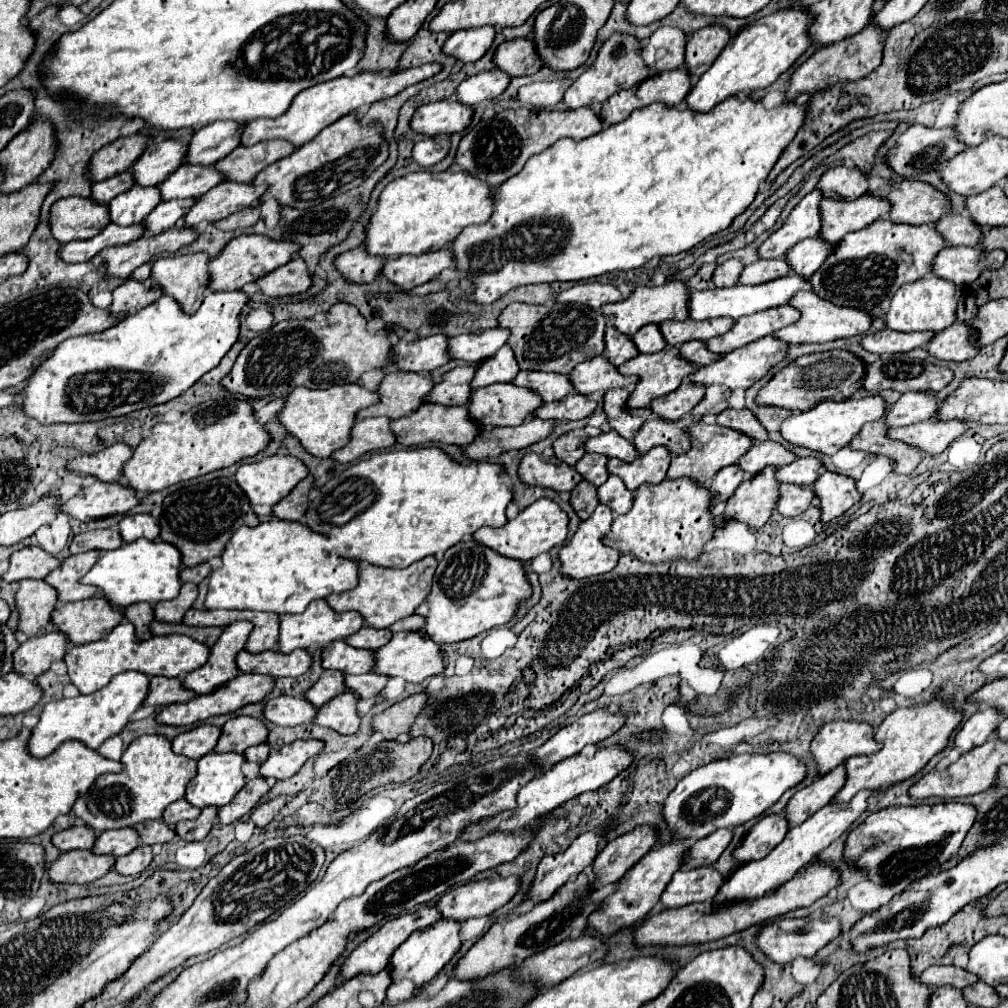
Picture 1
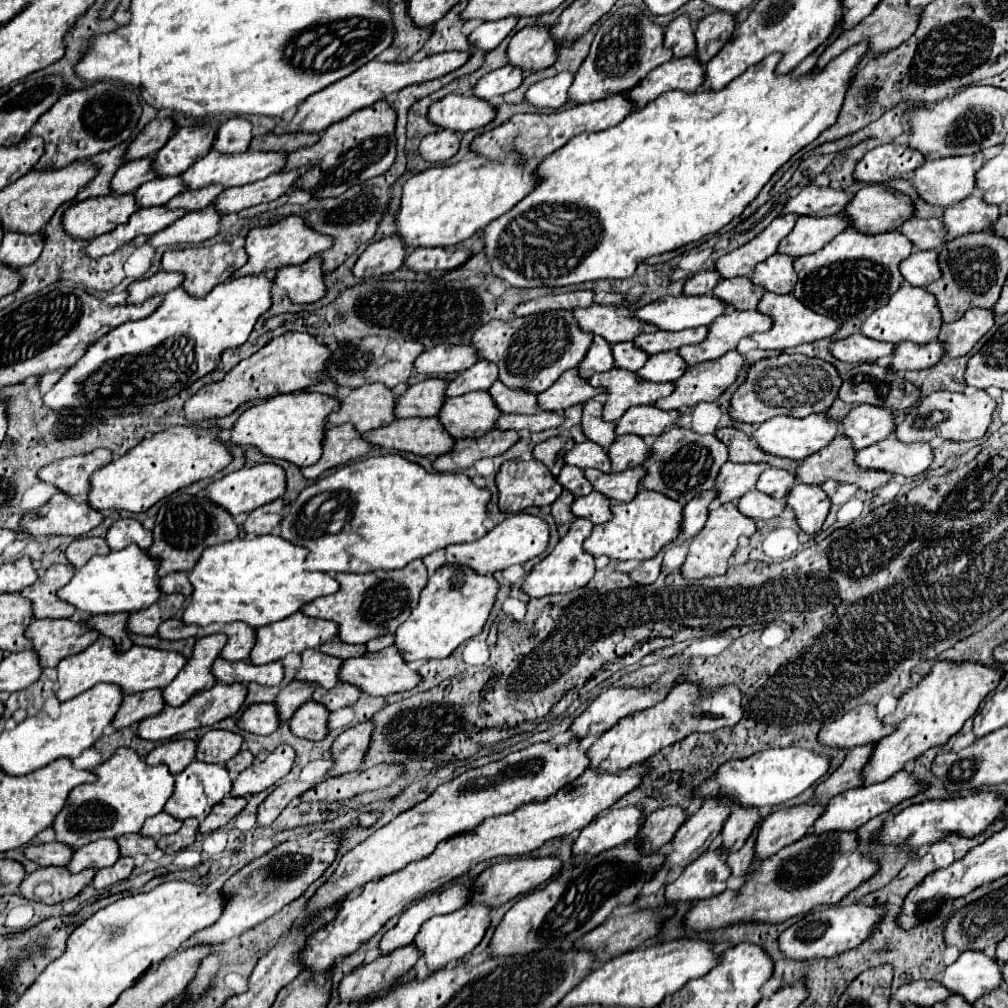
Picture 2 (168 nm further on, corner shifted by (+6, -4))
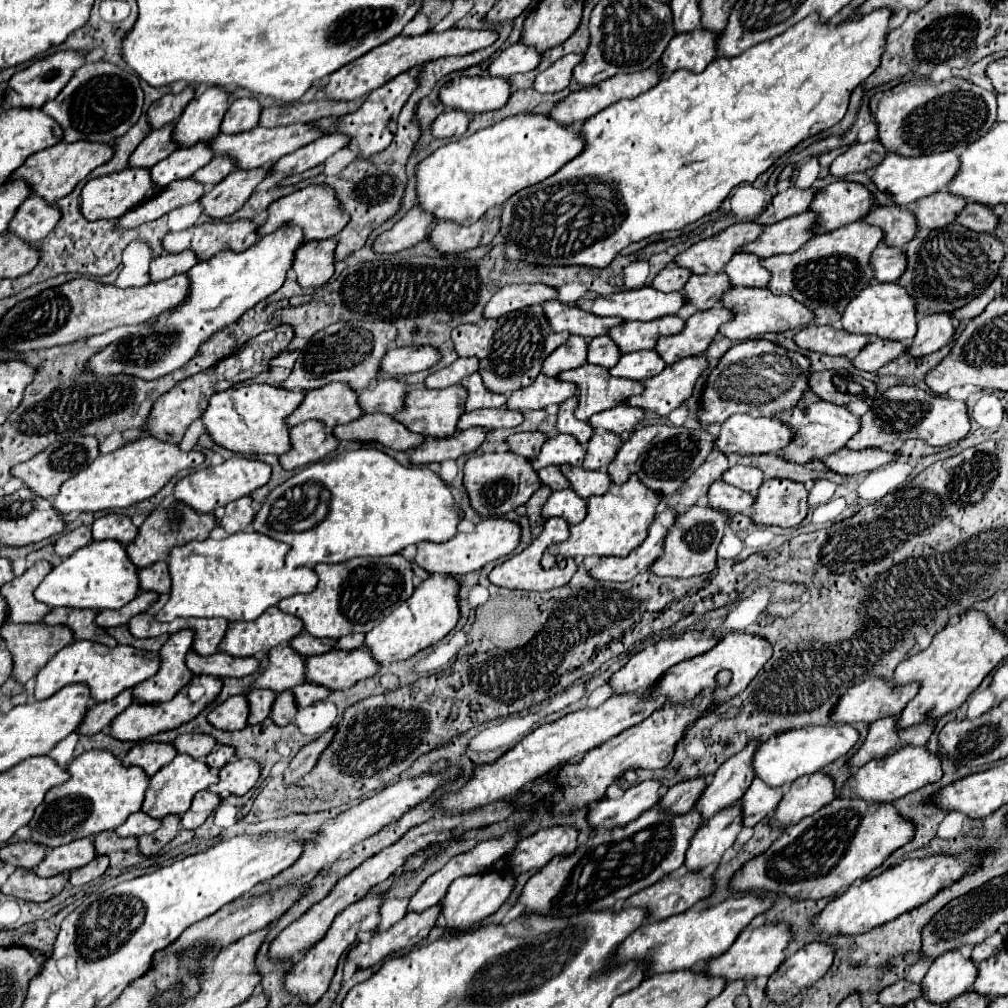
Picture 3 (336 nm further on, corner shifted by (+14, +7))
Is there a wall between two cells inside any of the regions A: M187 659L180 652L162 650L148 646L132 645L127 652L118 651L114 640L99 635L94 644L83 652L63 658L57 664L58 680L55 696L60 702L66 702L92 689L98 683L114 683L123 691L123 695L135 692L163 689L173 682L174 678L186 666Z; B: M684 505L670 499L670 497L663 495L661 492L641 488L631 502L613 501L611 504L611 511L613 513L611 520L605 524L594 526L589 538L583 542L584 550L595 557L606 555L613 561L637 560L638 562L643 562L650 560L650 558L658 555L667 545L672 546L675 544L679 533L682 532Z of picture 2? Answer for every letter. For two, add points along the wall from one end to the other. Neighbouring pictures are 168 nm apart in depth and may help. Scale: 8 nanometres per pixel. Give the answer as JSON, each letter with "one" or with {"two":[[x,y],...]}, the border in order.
{"A":"one","B":"one"}

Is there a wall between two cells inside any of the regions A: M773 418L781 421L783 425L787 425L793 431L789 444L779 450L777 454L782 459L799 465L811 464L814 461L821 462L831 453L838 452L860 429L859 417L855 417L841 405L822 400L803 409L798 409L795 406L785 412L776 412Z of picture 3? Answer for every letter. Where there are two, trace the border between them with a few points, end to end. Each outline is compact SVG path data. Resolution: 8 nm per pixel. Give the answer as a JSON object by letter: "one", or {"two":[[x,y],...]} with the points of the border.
{"A":"one"}

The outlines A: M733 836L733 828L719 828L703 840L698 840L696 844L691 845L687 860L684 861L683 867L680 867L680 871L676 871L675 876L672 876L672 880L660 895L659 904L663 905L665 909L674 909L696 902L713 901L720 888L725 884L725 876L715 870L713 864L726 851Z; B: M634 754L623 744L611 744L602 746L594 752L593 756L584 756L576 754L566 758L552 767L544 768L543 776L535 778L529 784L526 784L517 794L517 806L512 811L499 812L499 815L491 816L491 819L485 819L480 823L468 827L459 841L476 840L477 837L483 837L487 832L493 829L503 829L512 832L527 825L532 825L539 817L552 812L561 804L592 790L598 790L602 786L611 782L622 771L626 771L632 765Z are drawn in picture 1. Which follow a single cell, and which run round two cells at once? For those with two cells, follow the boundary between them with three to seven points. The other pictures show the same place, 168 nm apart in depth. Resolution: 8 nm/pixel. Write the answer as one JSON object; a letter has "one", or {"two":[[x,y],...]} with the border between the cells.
{"A":{"two":[[712,866],[697,867],[683,867]]},"B":"one"}

